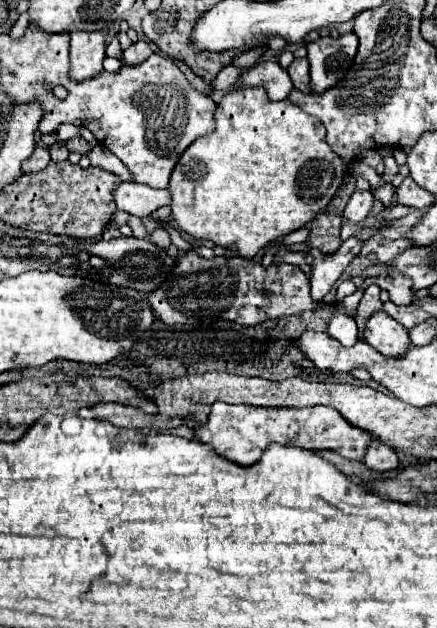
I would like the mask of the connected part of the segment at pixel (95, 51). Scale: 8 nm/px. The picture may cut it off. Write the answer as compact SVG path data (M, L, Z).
M106 30L100 32L72 32L70 34L70 78L86 80L102 72L106 52Z

